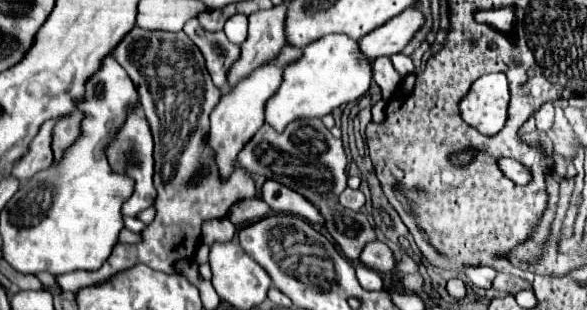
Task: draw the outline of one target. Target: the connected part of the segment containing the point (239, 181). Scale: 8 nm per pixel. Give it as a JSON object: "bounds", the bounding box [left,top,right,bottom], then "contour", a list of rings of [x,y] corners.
{"bounds":[56,26,258,292],"contour":[[[134,26],[122,40],[120,44],[112,50],[112,58],[128,72],[128,76],[132,78],[138,96],[140,96],[140,104],[144,110],[144,116],[150,124],[152,136],[154,136],[154,160],[156,160],[156,170],[154,170],[154,186],[158,190],[158,198],[156,198],[156,218],[152,224],[148,224],[148,228],[142,232],[142,244],[118,244],[114,246],[114,254],[110,254],[110,258],[102,264],[102,268],[98,268],[96,272],[70,272],[64,276],[56,276],[56,284],[62,290],[68,292],[78,292],[84,286],[92,286],[96,282],[108,280],[110,276],[128,270],[136,264],[146,264],[152,270],[160,270],[166,274],[174,274],[174,264],[178,260],[190,260],[200,244],[200,226],[204,220],[208,218],[224,218],[230,210],[232,204],[236,204],[238,200],[248,200],[248,198],[256,198],[258,196],[258,188],[252,180],[252,176],[248,174],[248,170],[244,170],[238,162],[234,164],[234,172],[228,176],[228,180],[224,180],[218,172],[218,164],[214,158],[214,150],[208,142],[208,130],[210,130],[210,112],[212,108],[218,104],[220,98],[220,90],[212,84],[210,74],[204,66],[204,58],[202,52],[190,42],[190,38],[186,38],[184,32],[150,32],[144,30],[140,26]]]}

